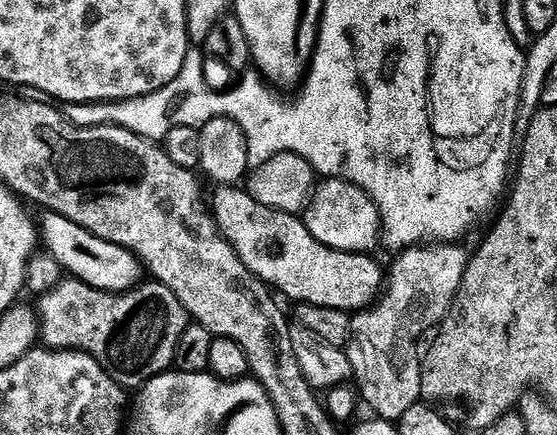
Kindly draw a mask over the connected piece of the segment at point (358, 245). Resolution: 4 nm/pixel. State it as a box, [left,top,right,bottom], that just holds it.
[303,179,382,254]

